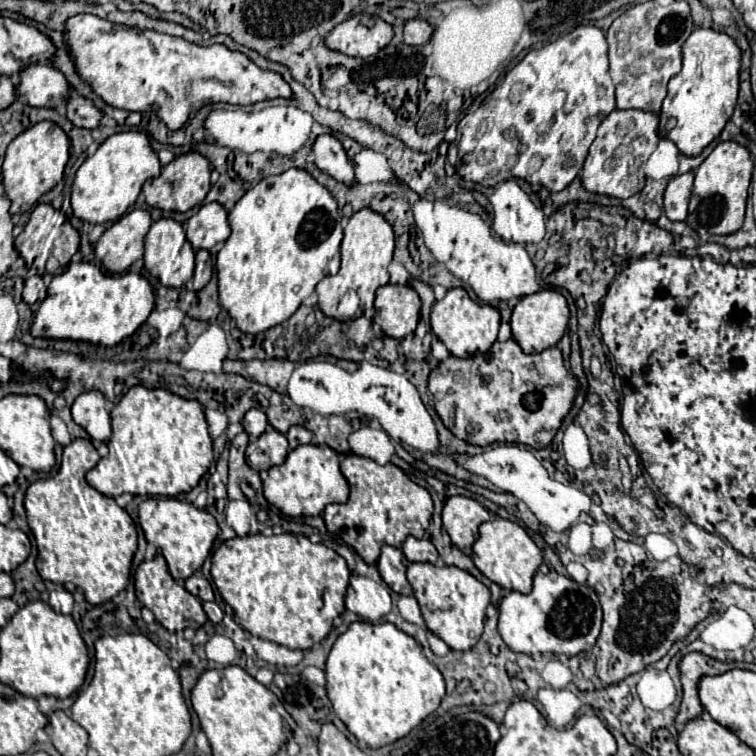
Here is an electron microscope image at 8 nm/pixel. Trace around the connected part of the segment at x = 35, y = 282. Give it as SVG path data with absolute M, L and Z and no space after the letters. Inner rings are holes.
M31 276L29 280L25 280L25 290L23 290L23 302L27 302L29 306L39 304L47 298L47 286L43 284L41 276Z

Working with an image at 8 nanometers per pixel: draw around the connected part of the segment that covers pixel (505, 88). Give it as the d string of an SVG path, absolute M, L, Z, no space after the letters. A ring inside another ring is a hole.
M577 26L573 32L569 32L567 36L539 48L539 50L531 50L507 76L505 80L479 104L479 108L471 114L465 114L465 118L461 120L459 124L459 162L457 162L457 172L461 178L465 180L471 180L471 182L477 182L481 186L495 186L503 180L509 180L509 178L527 178L529 184L541 184L545 186L547 190L551 192L559 192L563 190L565 186L569 186L569 182L575 180L575 176L579 174L579 170L583 168L585 164L585 158L587 158L587 152L589 152L589 146L593 144L595 140L595 134L597 134L597 128L599 124L603 122L603 118L615 110L615 88L613 88L613 82L611 82L611 76L609 76L609 60L607 60L607 38L605 34L597 28L597 26ZM545 104L551 104L547 106L549 112L545 112Z

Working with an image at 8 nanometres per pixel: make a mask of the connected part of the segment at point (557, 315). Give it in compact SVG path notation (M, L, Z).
M539 290L517 302L511 316L511 330L521 350L525 350L525 354L533 354L547 350L549 346L555 346L565 334L567 322L569 322L569 306L563 294L559 294L557 290Z

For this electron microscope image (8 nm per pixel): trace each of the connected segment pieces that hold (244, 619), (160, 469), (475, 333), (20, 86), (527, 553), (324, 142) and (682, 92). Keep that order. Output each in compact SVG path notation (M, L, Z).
M247 534L225 540L213 552L211 578L223 600L235 610L237 622L251 636L277 642L291 650L307 650L329 634L333 618L345 610L343 598L349 584L349 568L333 548L315 544L303 534Z
M133 386L113 408L113 434L107 442L109 454L87 472L87 482L105 496L123 492L139 496L177 496L197 486L213 460L213 438L209 436L203 406L181 398L165 388Z
M451 288L447 290L443 300L437 300L431 310L431 330L433 334L449 348L453 356L467 358L473 354L483 354L491 348L491 344L497 340L499 332L499 310L489 304L479 304L469 298L465 288Z
M39 62L37 66L27 66L25 70L21 70L15 90L17 96L23 98L29 106L59 108L65 106L69 84L57 68Z
M495 518L489 522L483 522L479 526L479 538L473 544L471 554L475 566L493 582L497 582L501 588L517 590L517 592L529 592L533 584L533 574L537 572L539 564L543 562L541 550L537 544L529 538L529 534L515 522L505 518Z
M331 134L317 136L311 146L311 154L313 154L313 162L317 164L317 168L327 172L335 180L345 182L345 184L351 184L355 180L351 160L347 158L341 142L335 136Z
M695 28L683 44L683 68L669 82L669 92L659 114L659 134L665 134L669 118L677 118L677 126L665 136L677 144L681 154L697 156L709 146L729 122L739 94L741 48L725 32Z

